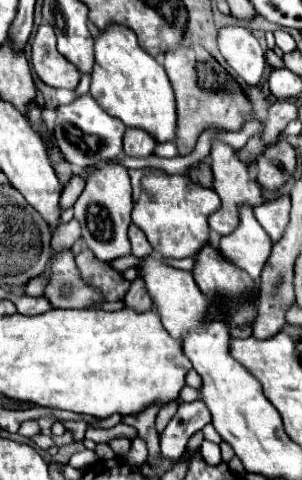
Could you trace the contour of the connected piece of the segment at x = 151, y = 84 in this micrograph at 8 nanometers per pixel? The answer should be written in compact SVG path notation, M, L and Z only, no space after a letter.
M110 25L94 43L94 69L90 95L112 117L150 133L156 143L176 141L176 103L164 67L154 61L140 45L136 35L122 25Z

